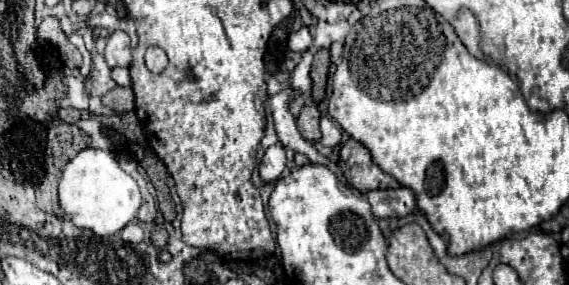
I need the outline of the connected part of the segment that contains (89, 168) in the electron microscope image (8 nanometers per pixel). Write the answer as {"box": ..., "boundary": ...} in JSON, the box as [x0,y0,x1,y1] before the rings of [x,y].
{"box":[59,148,141,236],"boundary":[[[83,148],[65,168],[59,182],[59,204],[65,216],[79,228],[91,230],[97,236],[113,236],[115,232],[123,230],[129,222],[137,218],[137,210],[141,206],[141,192],[133,176],[129,176],[115,160],[113,152],[105,152],[99,148]]]}

